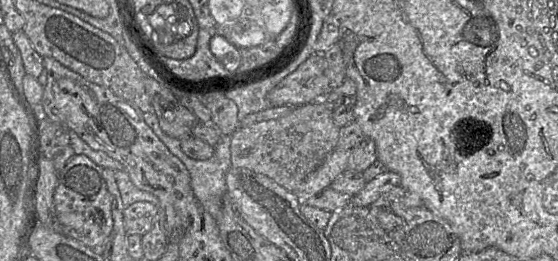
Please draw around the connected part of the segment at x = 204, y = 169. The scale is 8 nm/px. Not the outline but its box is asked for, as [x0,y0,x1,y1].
[143,112,231,220]

